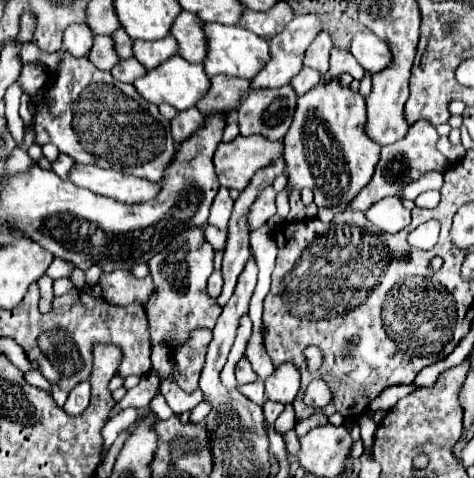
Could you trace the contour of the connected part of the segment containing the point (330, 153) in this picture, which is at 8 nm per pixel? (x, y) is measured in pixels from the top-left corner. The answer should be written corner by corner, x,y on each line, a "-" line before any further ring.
332,77
330,81
322,79
314,89
298,97
292,125
284,135
284,159
286,167
294,167
290,183
298,189
310,187
318,207
344,211
356,193
372,179
380,151
382,145
374,143
366,133
364,97
352,91
350,85
342,85
340,77

